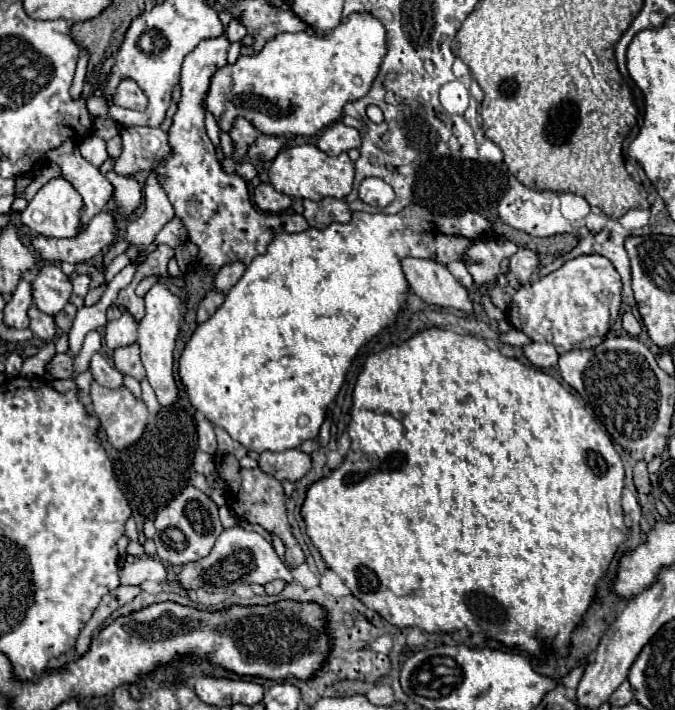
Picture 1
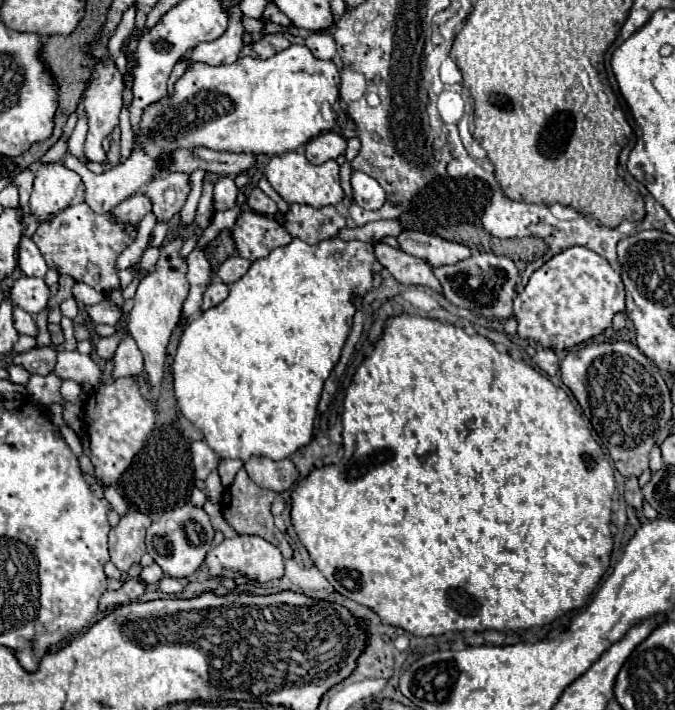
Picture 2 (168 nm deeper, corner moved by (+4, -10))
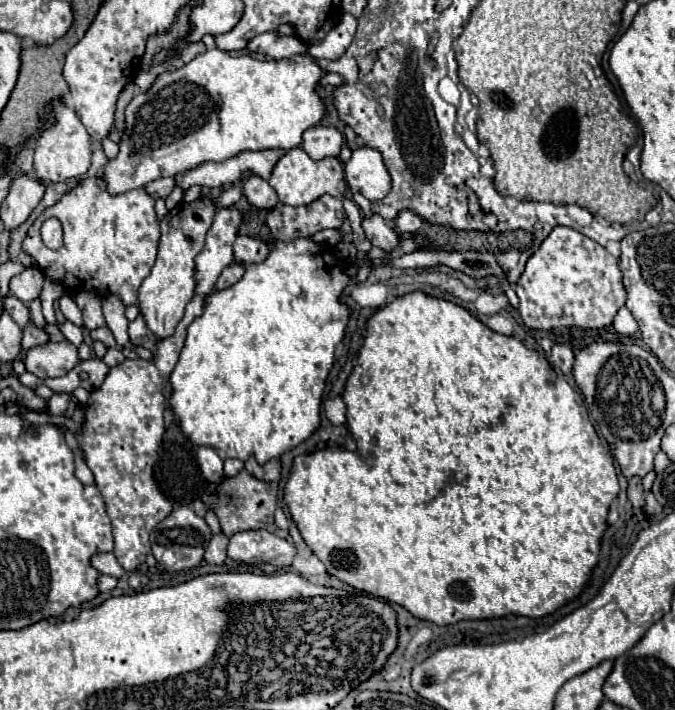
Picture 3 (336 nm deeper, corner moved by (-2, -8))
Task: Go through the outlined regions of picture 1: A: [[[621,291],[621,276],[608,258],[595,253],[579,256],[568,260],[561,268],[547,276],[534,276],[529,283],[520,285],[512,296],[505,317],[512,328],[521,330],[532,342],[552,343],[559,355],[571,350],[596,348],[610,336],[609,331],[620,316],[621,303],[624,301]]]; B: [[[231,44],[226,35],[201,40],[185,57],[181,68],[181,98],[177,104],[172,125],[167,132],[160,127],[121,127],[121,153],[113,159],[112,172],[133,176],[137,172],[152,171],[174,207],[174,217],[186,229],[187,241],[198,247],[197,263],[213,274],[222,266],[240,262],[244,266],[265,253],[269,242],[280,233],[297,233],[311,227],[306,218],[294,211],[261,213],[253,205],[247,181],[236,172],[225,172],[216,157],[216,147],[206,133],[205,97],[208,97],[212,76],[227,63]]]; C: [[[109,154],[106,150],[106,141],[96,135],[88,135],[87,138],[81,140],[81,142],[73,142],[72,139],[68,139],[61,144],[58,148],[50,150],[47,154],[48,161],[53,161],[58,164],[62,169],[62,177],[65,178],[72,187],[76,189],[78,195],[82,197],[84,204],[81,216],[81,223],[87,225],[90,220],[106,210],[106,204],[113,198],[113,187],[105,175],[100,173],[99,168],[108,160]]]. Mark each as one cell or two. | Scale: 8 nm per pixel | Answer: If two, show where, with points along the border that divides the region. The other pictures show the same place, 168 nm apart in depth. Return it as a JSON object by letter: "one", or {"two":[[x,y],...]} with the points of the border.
{"A":"one","B":{"two":[[167,133],[169,152],[152,171]]},"C":{"two":[[79,143],[79,153],[98,169]]}}

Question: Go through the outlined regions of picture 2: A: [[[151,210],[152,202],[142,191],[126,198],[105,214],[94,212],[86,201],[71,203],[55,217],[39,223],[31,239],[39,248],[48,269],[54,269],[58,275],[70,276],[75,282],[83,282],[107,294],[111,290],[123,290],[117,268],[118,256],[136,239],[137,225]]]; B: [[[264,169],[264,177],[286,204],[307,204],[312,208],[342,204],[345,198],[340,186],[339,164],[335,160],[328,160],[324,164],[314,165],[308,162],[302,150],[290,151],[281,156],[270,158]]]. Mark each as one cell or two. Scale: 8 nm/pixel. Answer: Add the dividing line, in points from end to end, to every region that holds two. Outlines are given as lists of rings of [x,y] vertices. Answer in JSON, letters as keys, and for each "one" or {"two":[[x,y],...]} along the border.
{"A":{"two":[[112,211],[112,215],[117,220],[136,225]]},"B":"one"}

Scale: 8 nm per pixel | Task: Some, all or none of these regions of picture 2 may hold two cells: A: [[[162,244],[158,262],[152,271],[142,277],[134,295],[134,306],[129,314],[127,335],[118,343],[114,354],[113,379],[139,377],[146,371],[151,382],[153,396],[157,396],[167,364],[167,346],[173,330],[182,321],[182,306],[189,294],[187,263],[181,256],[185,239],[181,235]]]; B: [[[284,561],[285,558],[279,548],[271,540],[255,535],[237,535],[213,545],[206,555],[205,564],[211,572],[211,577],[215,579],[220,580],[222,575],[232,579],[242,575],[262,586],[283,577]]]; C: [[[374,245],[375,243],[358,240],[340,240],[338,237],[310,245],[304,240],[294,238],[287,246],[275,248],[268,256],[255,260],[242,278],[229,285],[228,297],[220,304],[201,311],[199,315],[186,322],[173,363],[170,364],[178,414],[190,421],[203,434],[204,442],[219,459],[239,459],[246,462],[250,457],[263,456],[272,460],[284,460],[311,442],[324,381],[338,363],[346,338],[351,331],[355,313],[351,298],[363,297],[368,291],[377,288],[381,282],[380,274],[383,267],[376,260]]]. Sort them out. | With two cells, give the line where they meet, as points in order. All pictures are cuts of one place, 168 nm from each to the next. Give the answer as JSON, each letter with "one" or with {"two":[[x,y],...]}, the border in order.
{"A":{"two":[[127,333],[133,339],[142,355],[142,365],[145,370]]},"B":"one","C":"one"}

